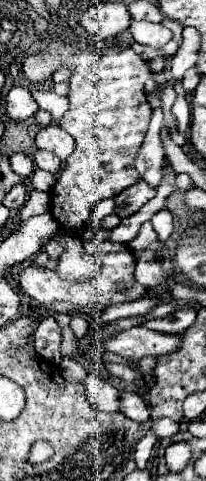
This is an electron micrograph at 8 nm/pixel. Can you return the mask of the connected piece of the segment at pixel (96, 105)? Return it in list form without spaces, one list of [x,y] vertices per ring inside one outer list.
[[[53,40],[41,52],[23,58],[25,76],[36,83],[42,83],[64,68],[73,68],[73,76],[69,78],[71,108],[59,120],[59,126],[75,138],[75,150],[67,158],[49,196],[51,214],[61,224],[61,232],[79,232],[79,226],[87,224],[99,200],[119,196],[141,178],[133,160],[147,134],[153,112],[145,92],[149,66],[131,48],[109,50],[105,56],[89,58],[89,52],[79,50],[75,42],[63,40]]]

